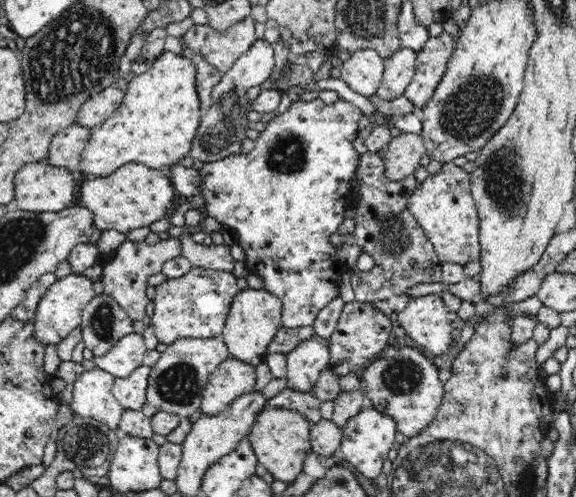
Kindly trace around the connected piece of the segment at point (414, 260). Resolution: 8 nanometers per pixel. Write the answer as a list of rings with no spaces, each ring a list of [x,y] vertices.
[[[381,152],[363,153],[356,173],[360,174],[359,197],[351,235],[353,244],[360,247],[361,254],[369,254],[375,265],[369,272],[357,271],[350,276],[354,300],[373,303],[403,294],[418,284],[441,283],[442,263],[408,207],[408,199],[419,188],[419,180],[414,175],[405,176],[403,180],[388,178]]]

